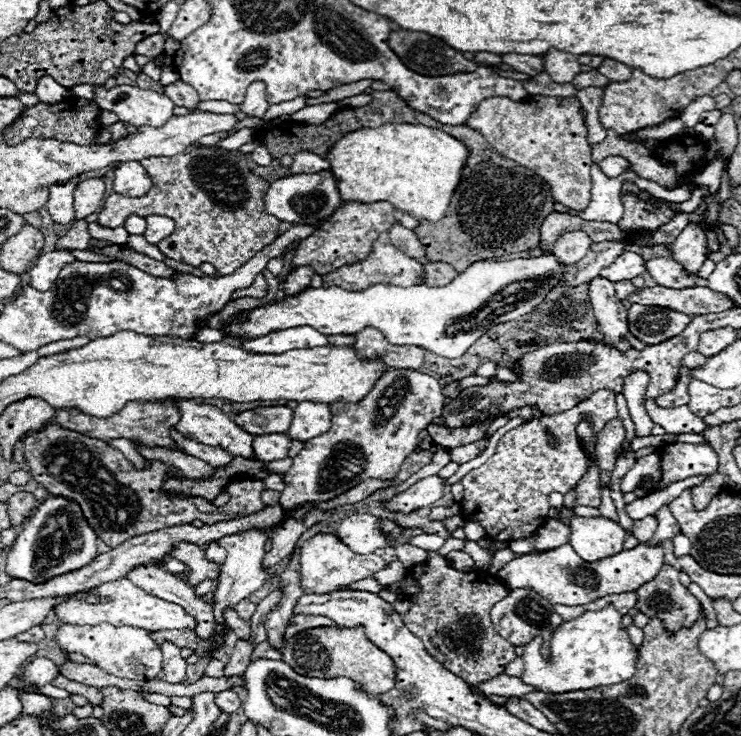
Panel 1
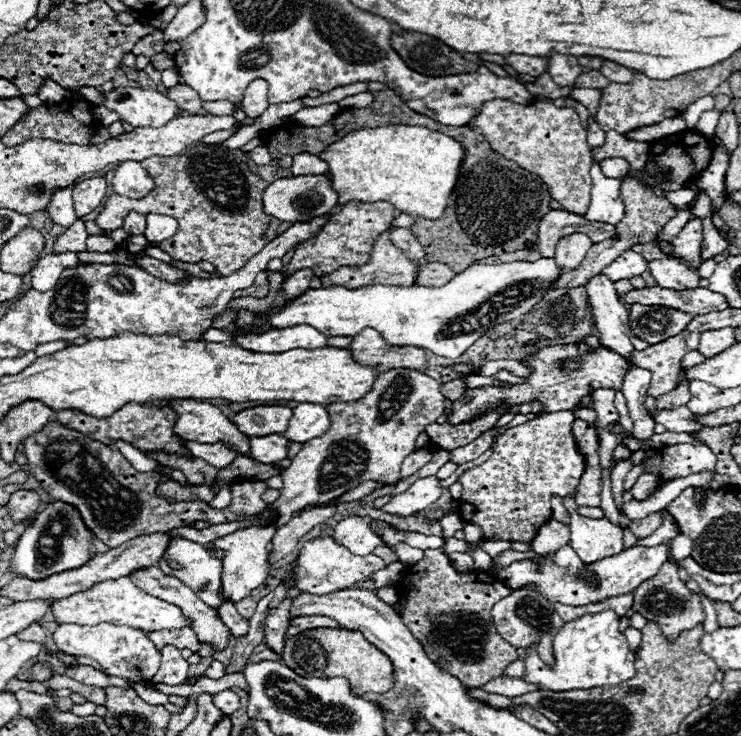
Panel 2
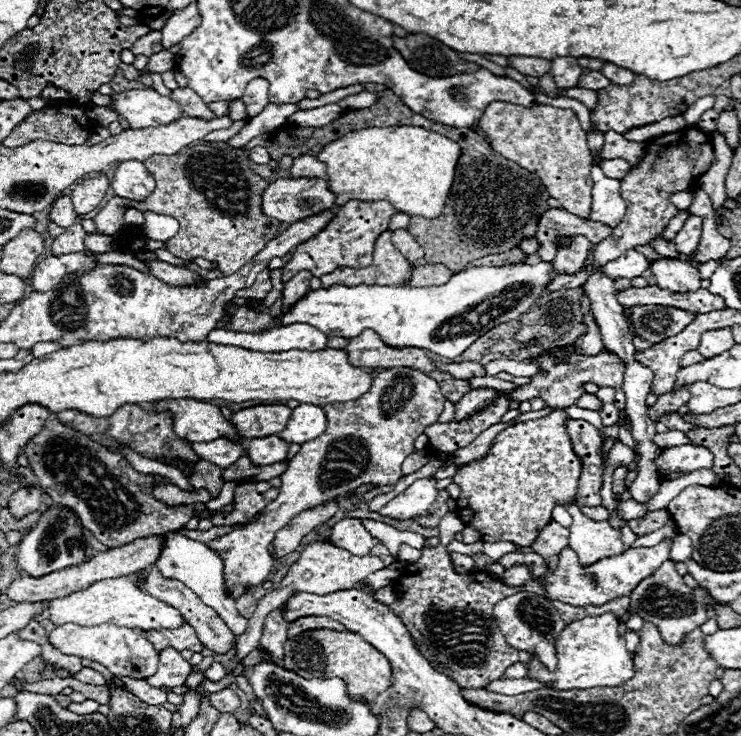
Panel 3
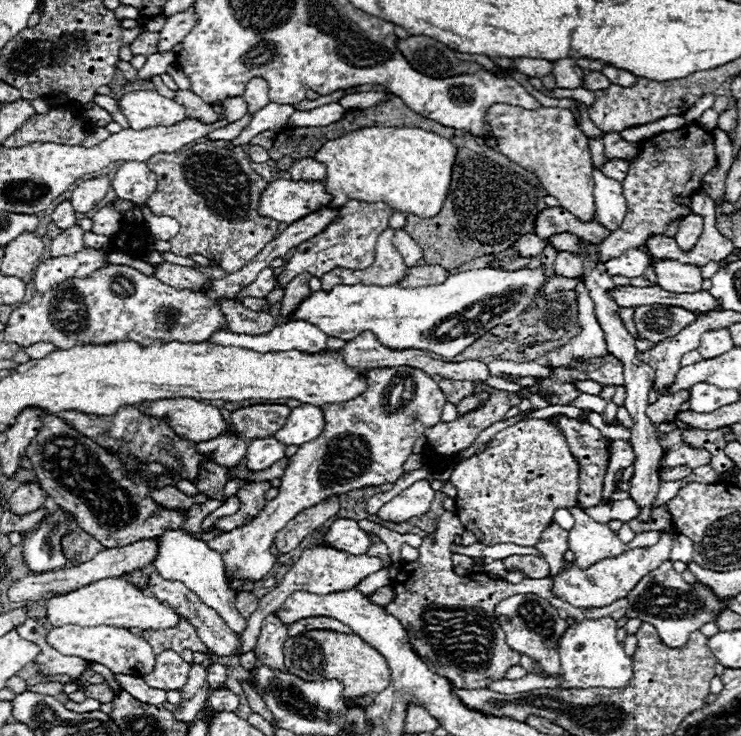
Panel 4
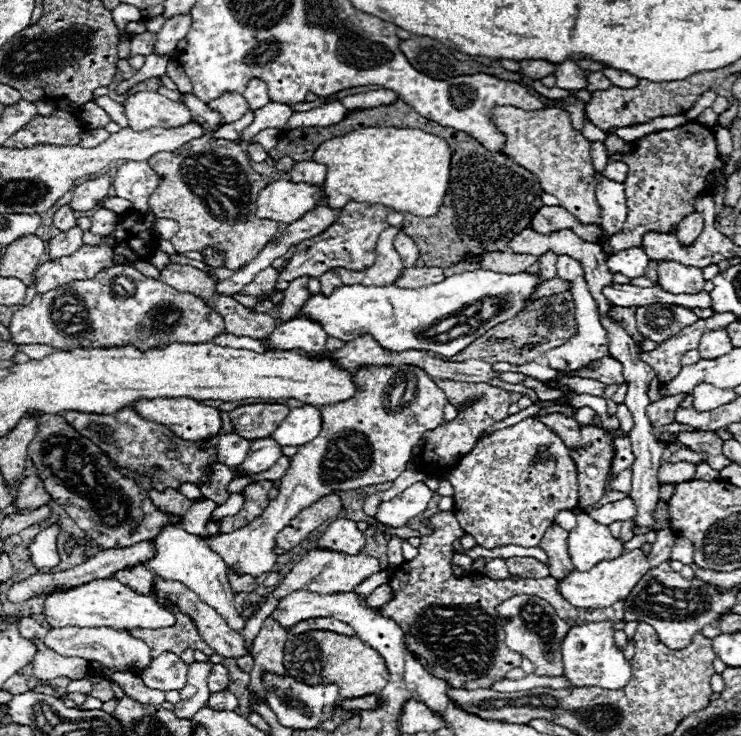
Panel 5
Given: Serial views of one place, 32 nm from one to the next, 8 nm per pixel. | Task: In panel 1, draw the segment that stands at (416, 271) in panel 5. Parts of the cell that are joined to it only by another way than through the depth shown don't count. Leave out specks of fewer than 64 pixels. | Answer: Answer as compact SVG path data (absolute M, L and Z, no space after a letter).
M428 262L428 264L424 264L422 284L428 284L428 286L446 286L456 276L458 276L458 272L450 264L444 264L444 262Z

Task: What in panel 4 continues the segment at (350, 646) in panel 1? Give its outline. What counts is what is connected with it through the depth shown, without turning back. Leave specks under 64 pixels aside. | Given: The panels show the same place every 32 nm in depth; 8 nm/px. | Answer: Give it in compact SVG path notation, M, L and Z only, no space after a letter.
M308 630L292 636L284 644L284 666L302 680L340 680L346 698L378 694L390 682L386 658L356 634L338 634L332 630Z

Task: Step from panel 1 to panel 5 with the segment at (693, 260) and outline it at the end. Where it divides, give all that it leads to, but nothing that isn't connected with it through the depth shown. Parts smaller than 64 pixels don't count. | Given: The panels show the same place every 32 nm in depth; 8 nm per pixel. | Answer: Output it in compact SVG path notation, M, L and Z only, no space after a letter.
M692 212L688 216L684 216L684 220L678 224L678 230L676 230L676 236L680 238L682 244L690 244L696 240L696 236L702 232L702 224L704 224L704 218L700 212Z

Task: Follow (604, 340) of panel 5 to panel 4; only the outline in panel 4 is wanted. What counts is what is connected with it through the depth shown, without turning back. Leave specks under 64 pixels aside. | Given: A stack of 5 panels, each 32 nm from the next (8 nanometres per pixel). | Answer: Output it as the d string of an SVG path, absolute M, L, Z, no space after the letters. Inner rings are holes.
M558 252L554 268L556 268L558 276L580 278L582 276L582 258L580 256L572 256L568 252ZM580 282L574 288L576 292L576 302L578 302L578 324L580 324L580 334L568 340L568 344L548 350L546 358L550 360L550 366L554 368L576 368L582 360L590 360L596 356L608 354L606 340L604 340L604 330L598 324L598 318L594 314L594 302L586 290L586 284Z

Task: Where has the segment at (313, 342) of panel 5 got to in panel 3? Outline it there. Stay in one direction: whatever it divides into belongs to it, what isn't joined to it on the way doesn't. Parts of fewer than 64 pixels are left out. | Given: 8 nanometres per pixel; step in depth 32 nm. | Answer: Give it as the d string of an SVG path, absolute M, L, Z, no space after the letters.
M288 324L288 326L276 326L258 336L246 332L232 332L232 330L214 330L210 332L208 340L224 346L242 346L254 352L286 352L294 348L316 352L326 348L328 338L316 326Z

